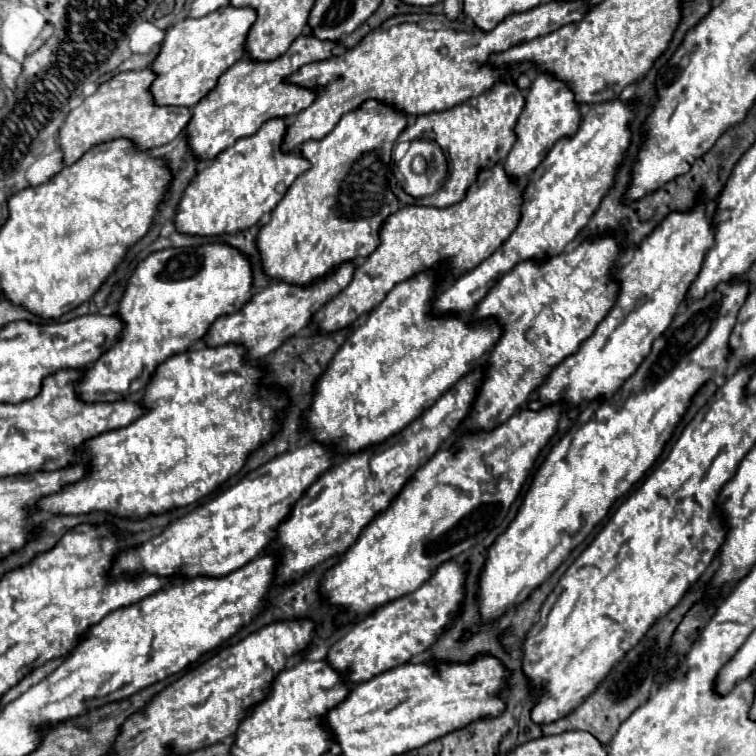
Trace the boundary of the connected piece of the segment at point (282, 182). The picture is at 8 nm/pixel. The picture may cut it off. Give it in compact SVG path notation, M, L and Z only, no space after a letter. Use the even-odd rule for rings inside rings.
M274 117L254 135L238 139L232 147L214 157L210 167L200 169L180 201L180 213L174 217L176 231L204 237L236 233L256 225L262 215L274 211L294 179L312 167L302 153L282 151L286 129L286 119Z

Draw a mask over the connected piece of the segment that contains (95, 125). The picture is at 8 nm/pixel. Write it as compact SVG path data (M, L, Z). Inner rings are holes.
M152 69L118 73L106 83L102 83L94 95L86 97L76 109L72 109L60 131L64 163L66 165L76 163L90 147L112 139L120 139L120 137L134 139L134 143L144 151L156 149L174 141L190 123L192 111L188 107L158 105L150 91L150 85L154 79L156 79L156 73Z

